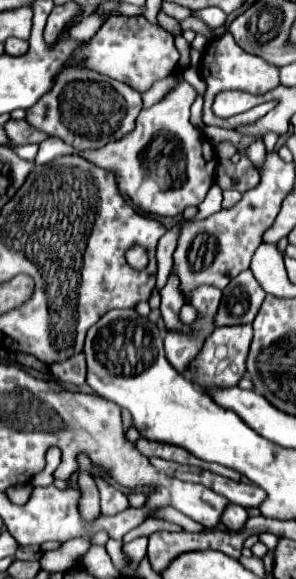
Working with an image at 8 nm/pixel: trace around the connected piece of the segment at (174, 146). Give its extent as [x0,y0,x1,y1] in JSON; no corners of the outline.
[36,73,216,217]

